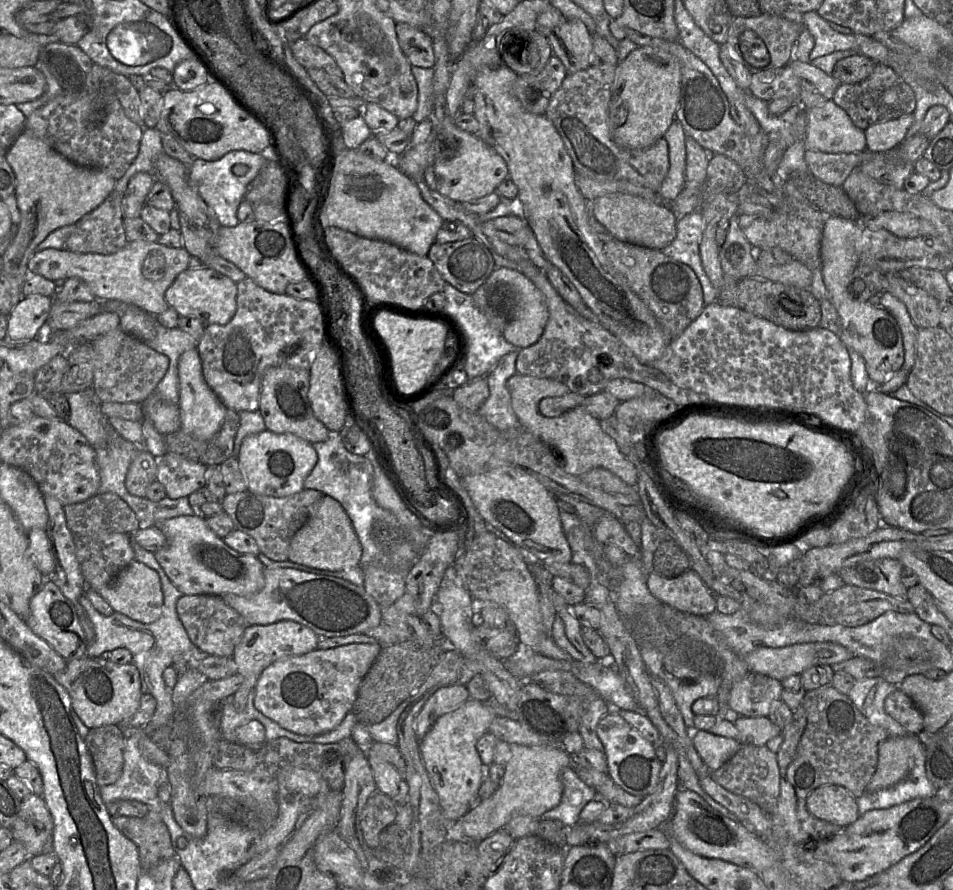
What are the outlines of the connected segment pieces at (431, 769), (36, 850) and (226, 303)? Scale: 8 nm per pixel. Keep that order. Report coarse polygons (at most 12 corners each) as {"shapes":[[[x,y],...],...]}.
{"shapes":[[[470,697],[419,741],[442,810],[474,808],[476,743],[497,715]],[[43,797],[21,800],[9,830],[31,856],[53,840],[54,821]],[[203,266],[181,272],[165,293],[179,316],[225,325],[237,284]]]}

